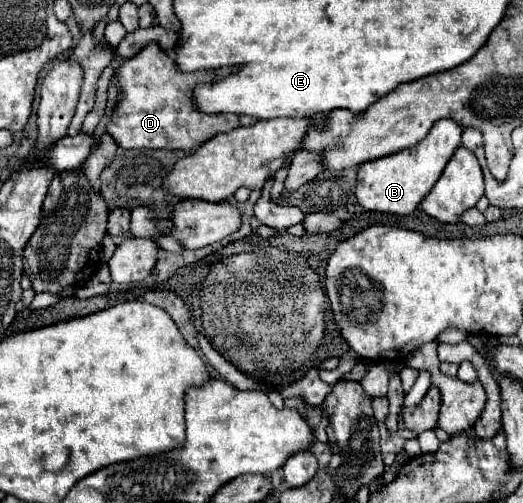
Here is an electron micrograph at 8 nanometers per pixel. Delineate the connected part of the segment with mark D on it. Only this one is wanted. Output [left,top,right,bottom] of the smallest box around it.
[107,43,239,151]

